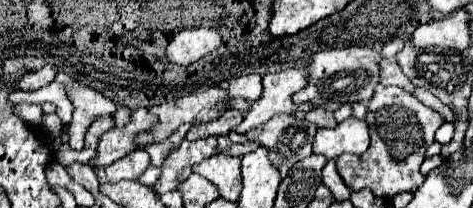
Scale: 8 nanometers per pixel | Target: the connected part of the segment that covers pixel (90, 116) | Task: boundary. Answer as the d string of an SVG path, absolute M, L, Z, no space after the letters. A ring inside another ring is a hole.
M59 71L55 79L65 85L67 97L71 99L71 103L75 107L73 121L69 125L69 133L71 133L69 145L71 145L71 149L81 151L83 149L83 137L85 137L91 121L101 117L101 115L113 115L115 103L109 97L105 97L101 91L87 87L79 81L73 81L73 77L63 73L63 71Z

